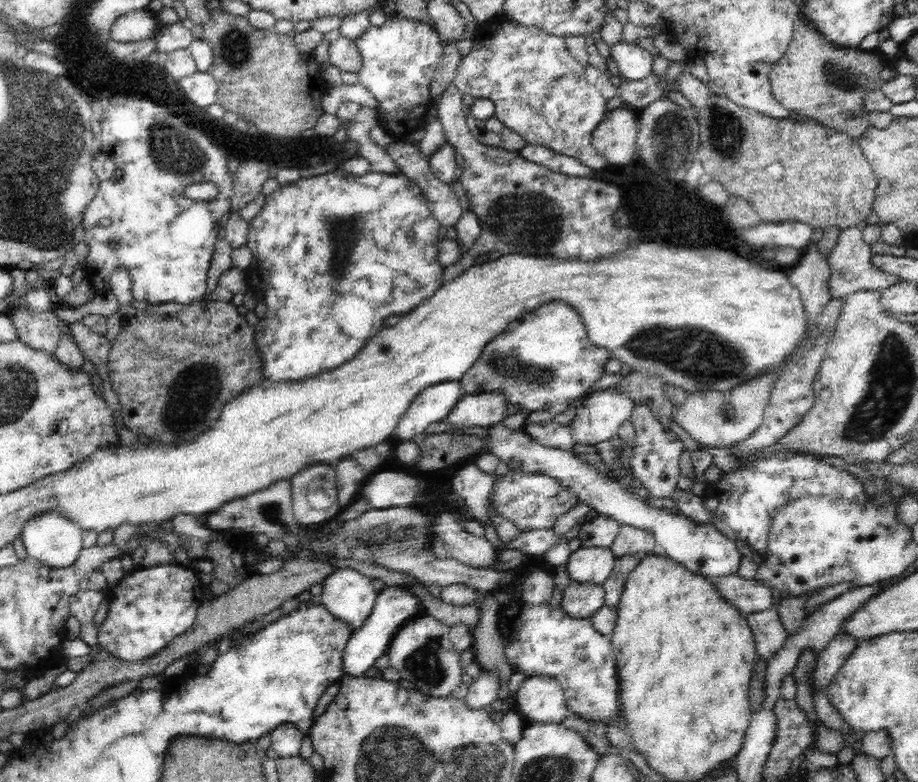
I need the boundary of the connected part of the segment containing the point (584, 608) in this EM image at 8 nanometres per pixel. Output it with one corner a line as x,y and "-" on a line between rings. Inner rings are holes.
573,580
562,592
562,611
572,618
588,618
604,605
605,592
601,584
580,584

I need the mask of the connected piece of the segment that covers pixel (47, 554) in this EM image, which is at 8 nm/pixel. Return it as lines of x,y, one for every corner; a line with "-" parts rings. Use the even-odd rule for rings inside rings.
50,511
28,521
20,536
28,556
50,567
67,567
82,550
82,532
72,519

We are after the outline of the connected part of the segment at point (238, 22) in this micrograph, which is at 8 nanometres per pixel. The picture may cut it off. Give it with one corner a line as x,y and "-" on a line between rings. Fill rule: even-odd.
218,8
211,11
210,20
203,23
201,39
209,42
213,48
214,58
207,71
217,82
216,103
238,118
252,122
262,135
274,138
301,137
305,130
314,128
318,118
324,114
321,102
330,86
320,75
313,50
301,52
292,37
278,33
274,27
258,30
245,16

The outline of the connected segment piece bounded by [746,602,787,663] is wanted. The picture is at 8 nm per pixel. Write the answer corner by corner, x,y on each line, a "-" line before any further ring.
778,604
766,611
754,612
746,616
748,625
754,633
755,653
757,659
768,662
778,649
782,648
787,639
786,629
783,628
778,614

